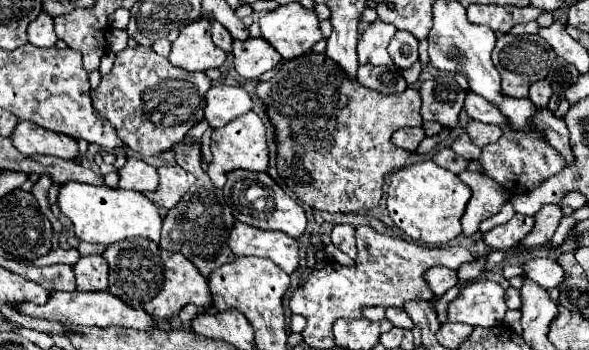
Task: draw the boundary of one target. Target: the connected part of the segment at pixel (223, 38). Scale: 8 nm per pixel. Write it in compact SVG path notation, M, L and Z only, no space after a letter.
M210 20L210 24L212 24L214 44L218 44L226 52L232 52L232 36L226 32L226 28L222 28L222 24L218 24L216 20Z

